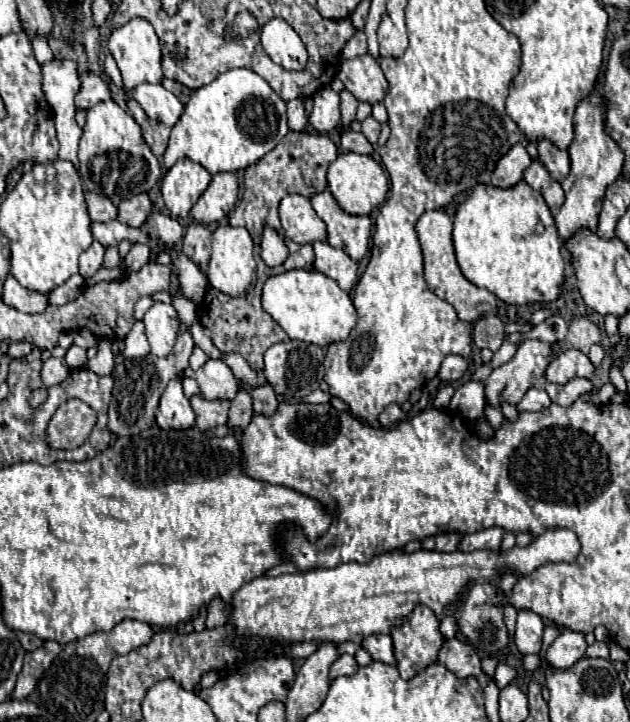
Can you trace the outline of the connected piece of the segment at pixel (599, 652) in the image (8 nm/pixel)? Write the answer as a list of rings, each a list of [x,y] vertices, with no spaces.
[[[595,641],[593,645],[587,647],[587,657],[601,657],[601,659],[609,659],[609,643],[607,641]]]

